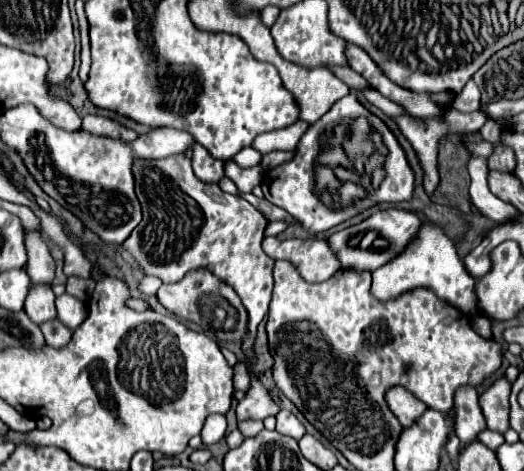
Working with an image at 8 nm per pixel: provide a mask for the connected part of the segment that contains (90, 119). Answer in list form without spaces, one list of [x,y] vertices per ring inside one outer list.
[[[87,114],[83,118],[83,128],[95,134],[103,134],[109,138],[121,138],[121,140],[133,140],[135,130],[119,124],[117,120],[111,120],[109,116],[99,116],[99,114]]]

